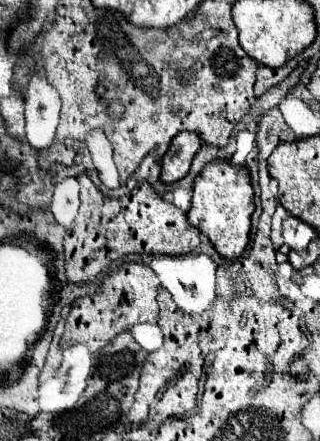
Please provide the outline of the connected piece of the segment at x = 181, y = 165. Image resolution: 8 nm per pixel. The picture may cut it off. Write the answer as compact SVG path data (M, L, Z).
M183 132L171 140L169 150L161 158L161 182L175 184L179 182L191 166L195 152L199 150L199 136L191 136L191 132Z

